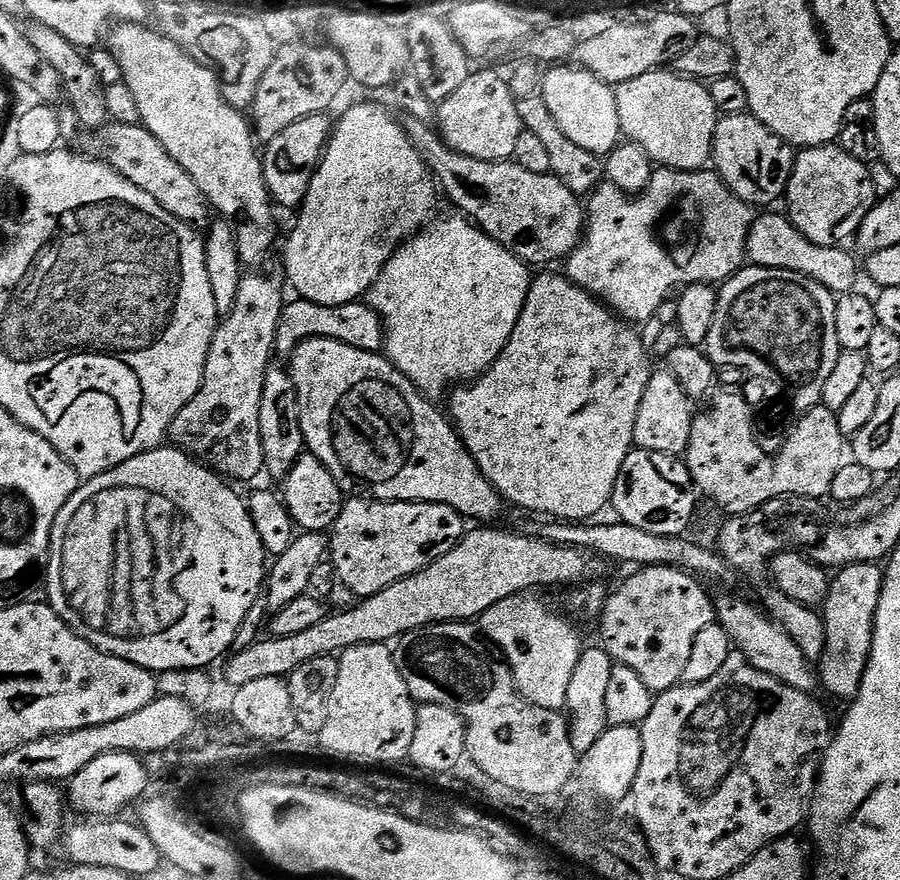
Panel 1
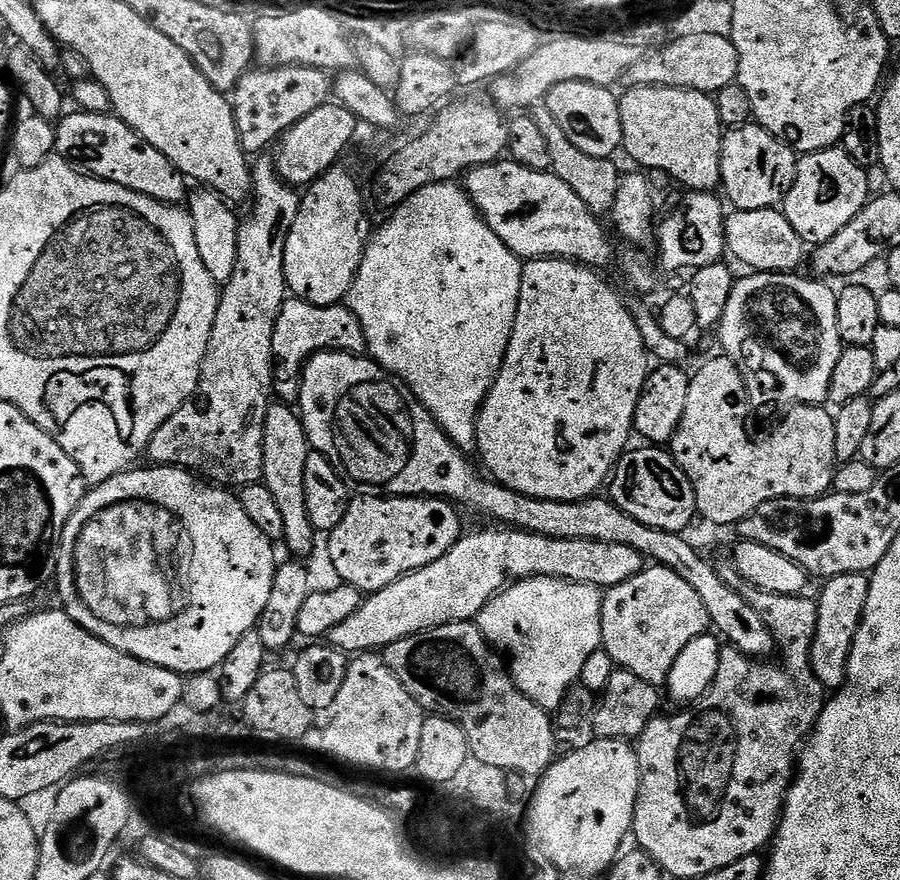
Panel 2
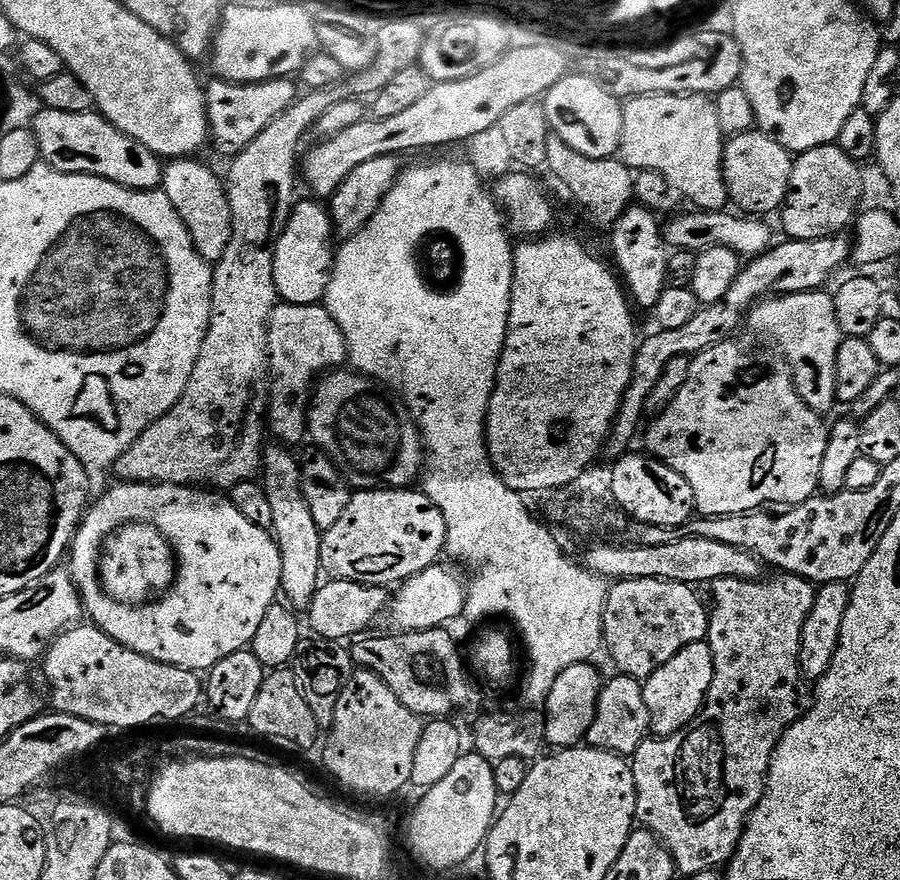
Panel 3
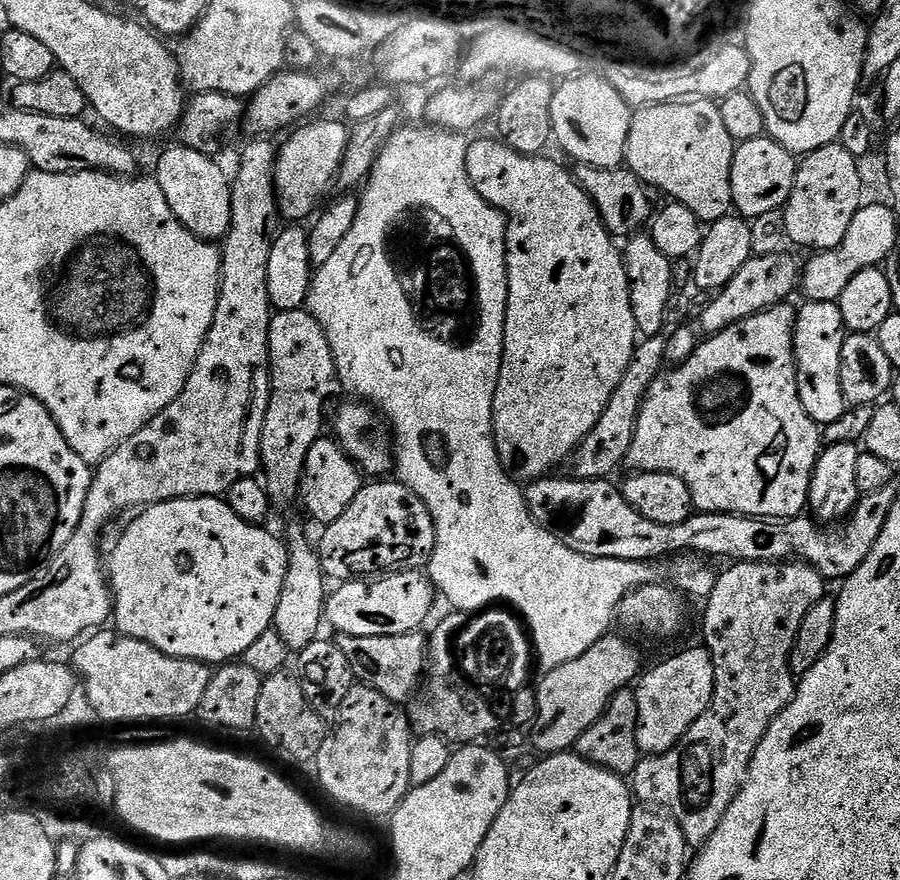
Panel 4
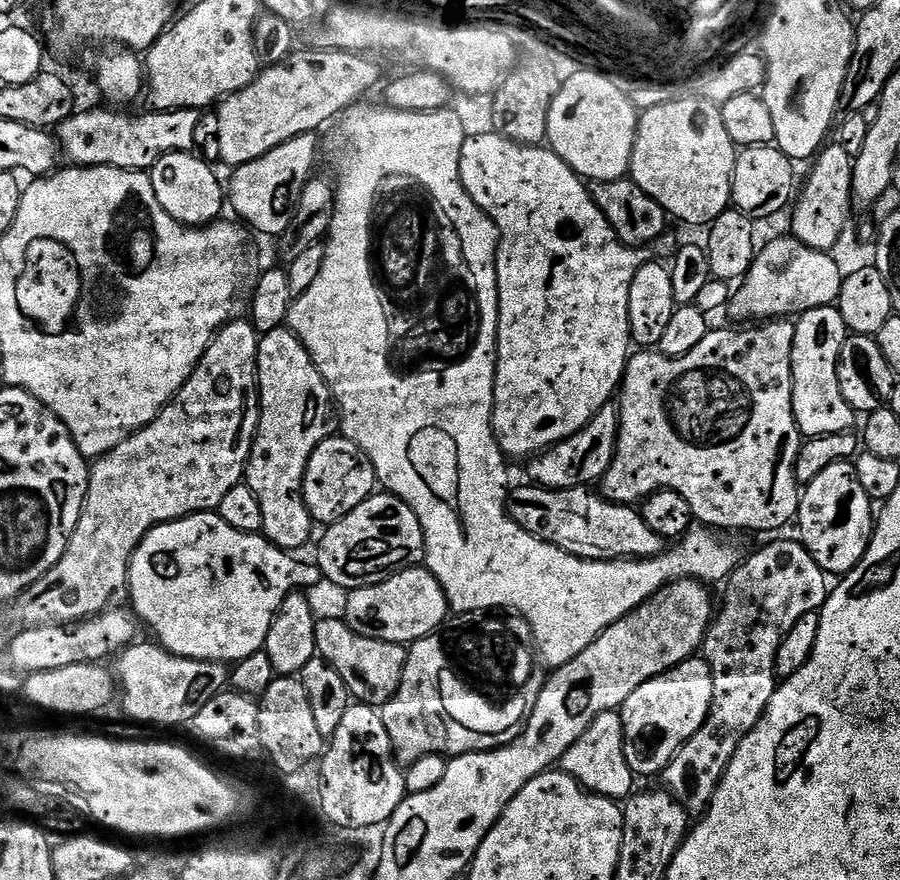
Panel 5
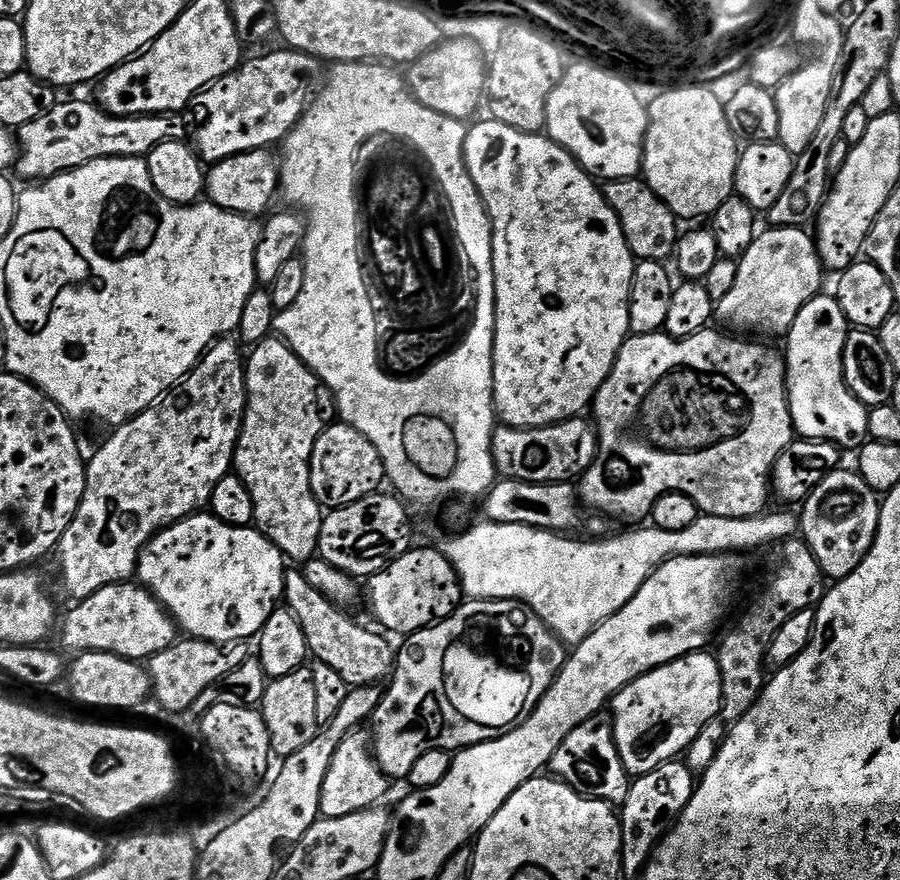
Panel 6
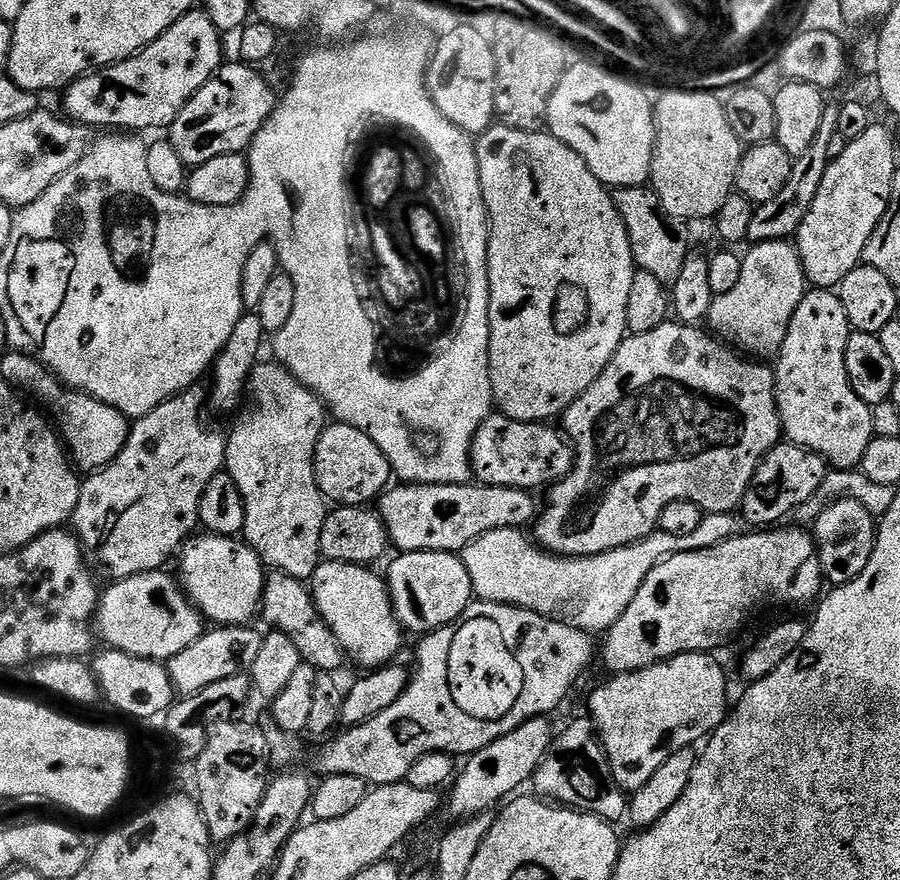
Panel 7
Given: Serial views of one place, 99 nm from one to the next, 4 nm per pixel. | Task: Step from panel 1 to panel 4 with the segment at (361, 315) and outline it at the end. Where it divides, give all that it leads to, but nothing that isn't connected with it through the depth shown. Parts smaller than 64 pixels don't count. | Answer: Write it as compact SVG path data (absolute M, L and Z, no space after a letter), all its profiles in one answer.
M304 308L298 310L286 310L285 312L276 312L270 322L268 331L268 358L270 361L270 371L272 374L272 396L268 399L268 409L266 418L262 426L262 438L260 439L260 463L262 465L262 483L268 489L268 497L272 499L273 505L296 504L300 494L300 479L306 466L306 454L310 454L310 446L314 446L316 440L321 439L324 428L324 403L328 400L328 395L332 392L332 387L337 387L338 377L336 374L336 363L330 350L330 342L326 338L326 330L314 319Z

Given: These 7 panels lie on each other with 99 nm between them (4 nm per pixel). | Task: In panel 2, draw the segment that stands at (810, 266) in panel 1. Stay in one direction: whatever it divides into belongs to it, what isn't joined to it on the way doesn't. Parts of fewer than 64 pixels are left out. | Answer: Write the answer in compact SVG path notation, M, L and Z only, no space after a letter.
M776 208L766 210L750 210L742 212L733 211L724 222L724 243L730 256L733 256L740 264L745 264L745 269L752 272L790 272L795 273L800 263L806 260L806 245L803 238L790 226L790 222L784 216L783 211Z

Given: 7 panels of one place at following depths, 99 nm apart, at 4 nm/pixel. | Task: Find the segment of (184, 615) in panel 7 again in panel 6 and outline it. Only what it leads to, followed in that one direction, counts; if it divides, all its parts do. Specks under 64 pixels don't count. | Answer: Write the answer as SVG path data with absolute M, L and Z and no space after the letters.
M136 582L111 584L90 598L79 601L68 617L63 617L60 640L72 651L112 652L127 660L151 661L178 640L178 625L147 588Z

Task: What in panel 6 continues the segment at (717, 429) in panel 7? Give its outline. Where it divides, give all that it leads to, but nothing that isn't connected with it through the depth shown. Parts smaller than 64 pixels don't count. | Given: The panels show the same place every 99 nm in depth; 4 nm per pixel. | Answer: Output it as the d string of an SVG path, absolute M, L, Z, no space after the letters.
M705 330L681 340L675 340L663 331L645 336L629 335L620 347L618 358L606 382L602 382L590 409L600 448L596 451L596 460L590 466L590 470L586 470L578 481L578 496L585 509L593 508L594 511L601 512L604 516L613 516L616 520L640 520L643 516L644 519L651 517L652 508L658 502L658 498L671 492L686 494L686 498L690 498L699 506L703 515L718 518L750 518L761 515L769 507L767 504L768 496L770 500L772 467L794 439L792 415L788 405L788 366L785 357L781 353L779 356L774 349L767 348L764 345L767 343L737 338L723 331L712 331Z

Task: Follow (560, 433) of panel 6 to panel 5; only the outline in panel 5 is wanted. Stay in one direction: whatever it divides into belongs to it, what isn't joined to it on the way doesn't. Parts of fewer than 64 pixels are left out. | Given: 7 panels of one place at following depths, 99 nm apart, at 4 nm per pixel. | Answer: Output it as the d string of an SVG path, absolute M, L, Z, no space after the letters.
M609 402L590 418L590 422L578 434L558 442L529 459L527 479L541 488L582 488L603 481L610 470L616 453L616 443L620 437L620 410L615 403Z

